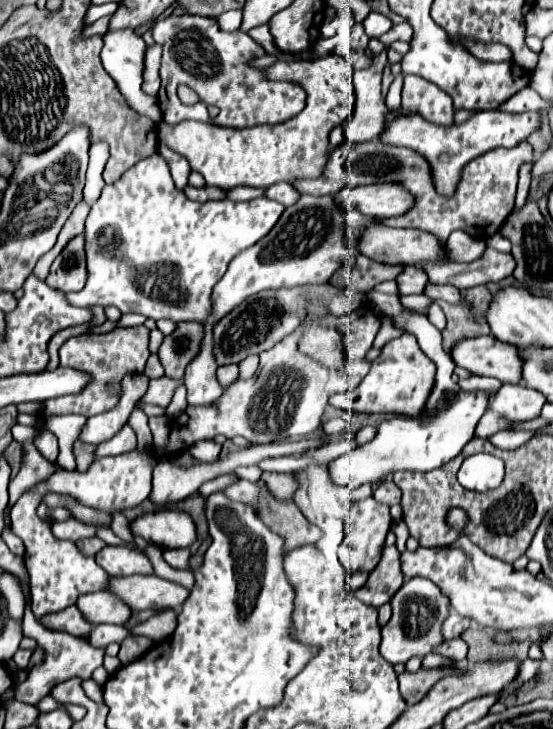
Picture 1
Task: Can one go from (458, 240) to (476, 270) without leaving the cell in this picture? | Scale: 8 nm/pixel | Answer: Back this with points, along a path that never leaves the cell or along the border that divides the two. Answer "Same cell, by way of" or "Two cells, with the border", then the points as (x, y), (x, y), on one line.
Two cells, with the border (452, 260), (454, 262), (476, 261), (477, 259), (480, 259), (483, 256), (483, 253), (486, 253), (486, 248), (488, 246)

